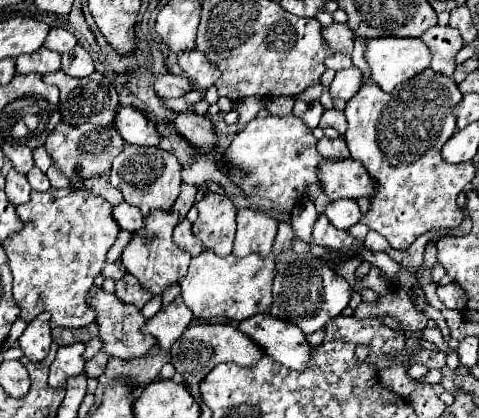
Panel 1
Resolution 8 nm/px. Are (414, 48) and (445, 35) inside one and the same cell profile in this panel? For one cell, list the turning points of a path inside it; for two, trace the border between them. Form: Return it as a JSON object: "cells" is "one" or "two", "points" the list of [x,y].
{"cells":"two","points":[[421,37],[421,40],[423,40],[423,42],[429,47],[429,50],[431,50],[432,58],[430,67]]}

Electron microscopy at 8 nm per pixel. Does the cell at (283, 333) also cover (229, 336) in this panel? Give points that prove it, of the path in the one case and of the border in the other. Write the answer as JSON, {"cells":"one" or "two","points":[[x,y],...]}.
{"cells":"two","points":[[236,326],[263,350],[264,355]]}

